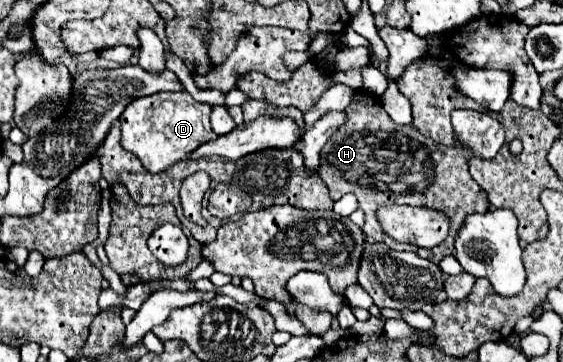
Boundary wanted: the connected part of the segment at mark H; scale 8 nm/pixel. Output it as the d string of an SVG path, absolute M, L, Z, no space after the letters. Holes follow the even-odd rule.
M358 91L356 95L360 97L344 109L346 123L338 127L320 151L318 175L326 183L332 201L338 201L338 195L346 193L354 193L358 197L360 209L366 213L362 233L368 241L384 241L396 251L414 251L432 263L440 263L446 255L452 255L454 231L460 229L466 215L488 211L488 199L480 185L470 177L468 161L480 153L498 153L504 145L504 129L490 115L478 111L454 111L452 125L456 143L452 147L444 147L416 131L412 125L396 125L384 111L378 97L364 91ZM380 205L412 205L442 211L450 219L450 233L432 249L400 243L382 231L376 219Z

